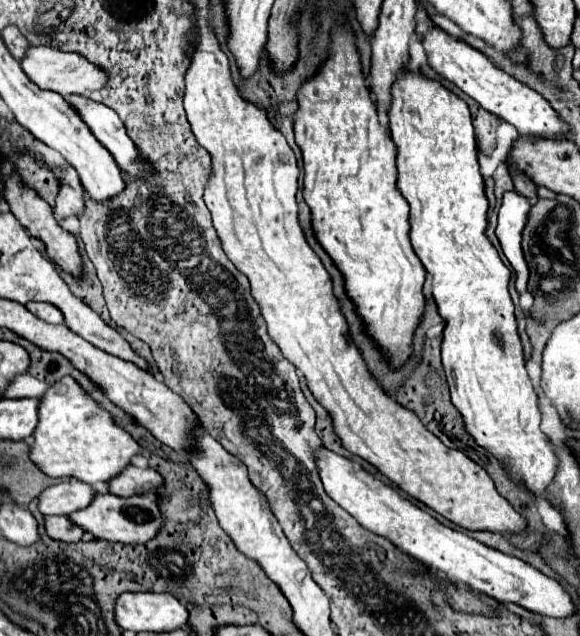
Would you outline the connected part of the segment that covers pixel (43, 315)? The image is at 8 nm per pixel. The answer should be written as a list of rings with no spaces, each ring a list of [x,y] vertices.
[[[28,302],[26,308],[44,322],[64,324],[64,316],[60,316],[60,310],[56,310],[56,306],[50,306],[50,304],[44,304],[44,302]]]

